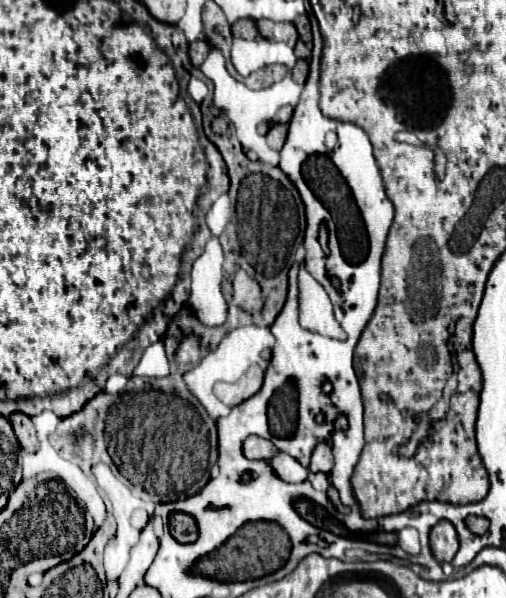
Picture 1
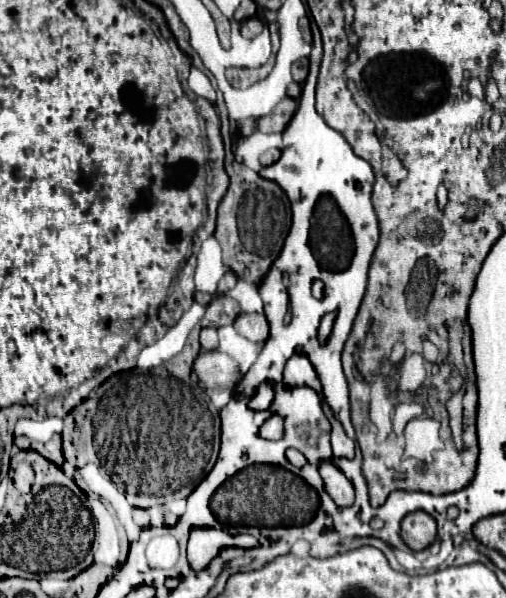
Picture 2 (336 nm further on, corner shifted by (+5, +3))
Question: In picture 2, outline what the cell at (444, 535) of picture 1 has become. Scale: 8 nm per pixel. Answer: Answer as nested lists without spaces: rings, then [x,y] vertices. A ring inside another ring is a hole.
[[[413,511],[401,521],[401,537],[413,551],[421,551],[435,543],[437,523],[425,511]]]

